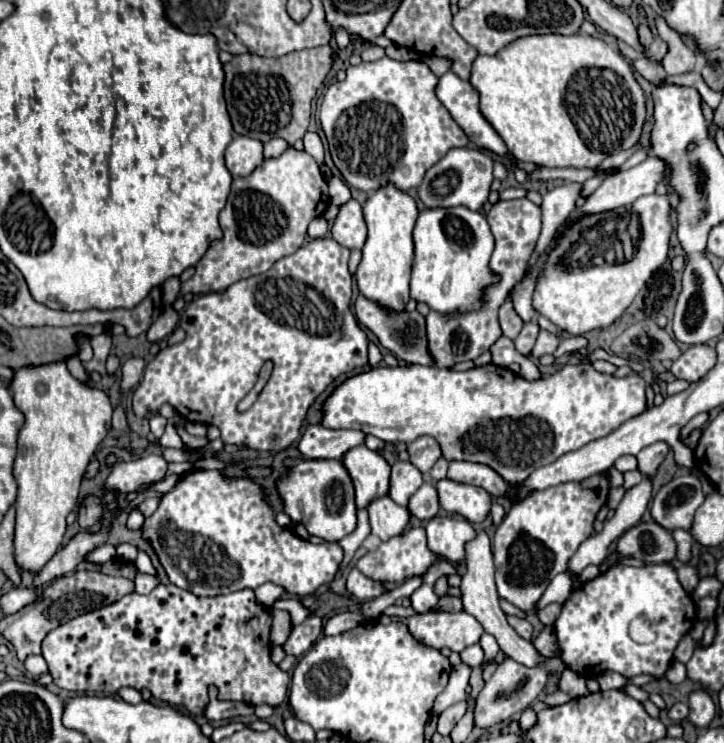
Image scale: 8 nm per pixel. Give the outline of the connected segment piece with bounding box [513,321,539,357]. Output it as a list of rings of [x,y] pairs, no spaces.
[[[529,321],[523,325],[521,333],[517,335],[517,339],[513,341],[515,343],[515,349],[521,353],[521,355],[531,355],[531,349],[535,345],[535,339],[537,339],[537,333],[539,333],[539,325],[535,321]]]

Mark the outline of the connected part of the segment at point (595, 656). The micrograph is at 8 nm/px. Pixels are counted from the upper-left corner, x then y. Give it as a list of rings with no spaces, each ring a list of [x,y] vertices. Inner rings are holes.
[[[671,563],[629,567],[615,565],[575,589],[563,605],[553,629],[557,633],[561,661],[583,677],[597,677],[603,671],[617,671],[625,677],[651,675],[661,679],[673,661],[673,651],[697,619],[695,603],[681,587]],[[645,615],[655,631],[655,641],[641,645],[629,635],[629,623]]]

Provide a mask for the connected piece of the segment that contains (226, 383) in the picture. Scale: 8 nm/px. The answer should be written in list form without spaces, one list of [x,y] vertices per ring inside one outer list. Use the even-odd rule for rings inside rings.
[[[311,239],[293,255],[279,259],[265,273],[241,279],[219,293],[195,295],[179,321],[187,333],[185,339],[161,349],[153,361],[147,363],[143,381],[133,393],[135,415],[145,417],[147,409],[159,409],[163,403],[169,403],[187,421],[219,427],[223,443],[243,443],[249,449],[273,453],[287,449],[299,437],[305,413],[325,385],[341,373],[367,365],[367,335],[349,309],[353,277],[347,261],[349,249],[339,247],[335,239]],[[267,359],[271,359],[275,367],[259,401],[249,411],[237,413],[237,403],[255,385],[259,369]]]

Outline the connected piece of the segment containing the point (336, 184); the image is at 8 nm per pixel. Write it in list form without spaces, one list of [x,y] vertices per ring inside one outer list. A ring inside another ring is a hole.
[[[331,177],[329,179],[329,195],[331,195],[331,203],[333,205],[343,205],[347,199],[351,199],[349,187],[339,179],[339,177]]]

